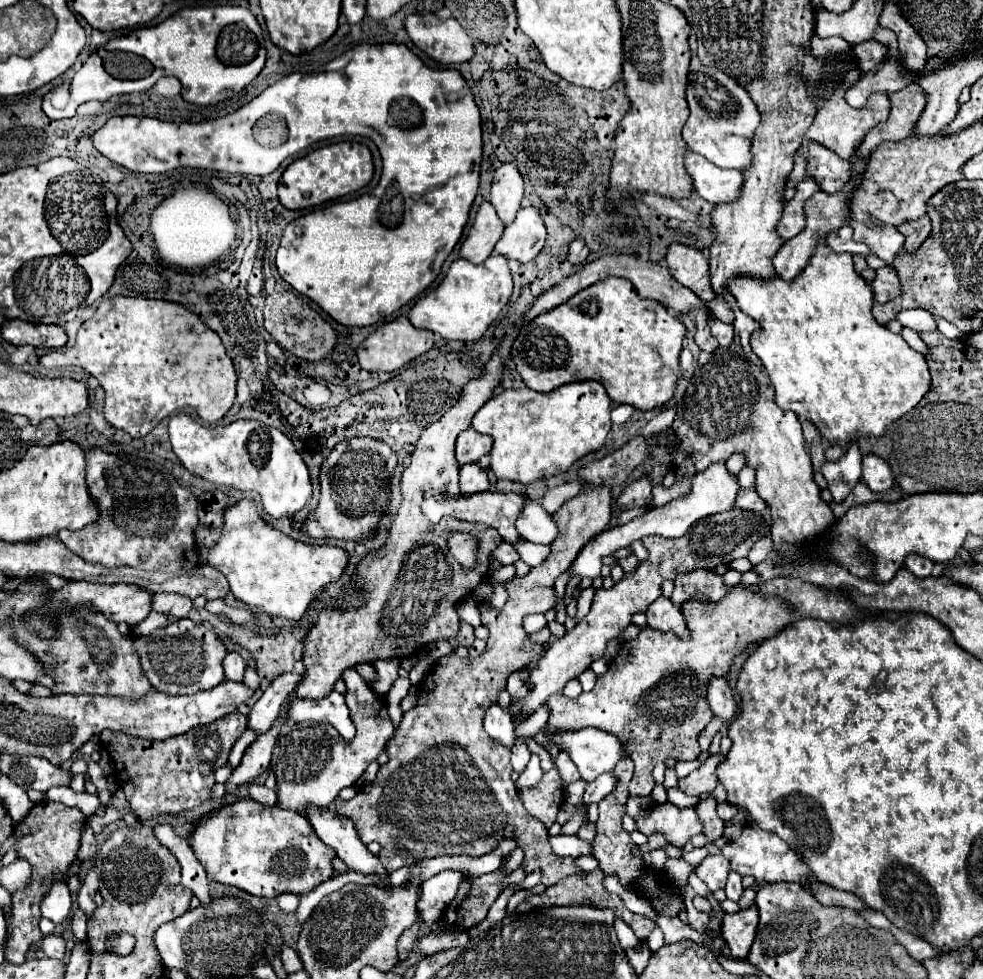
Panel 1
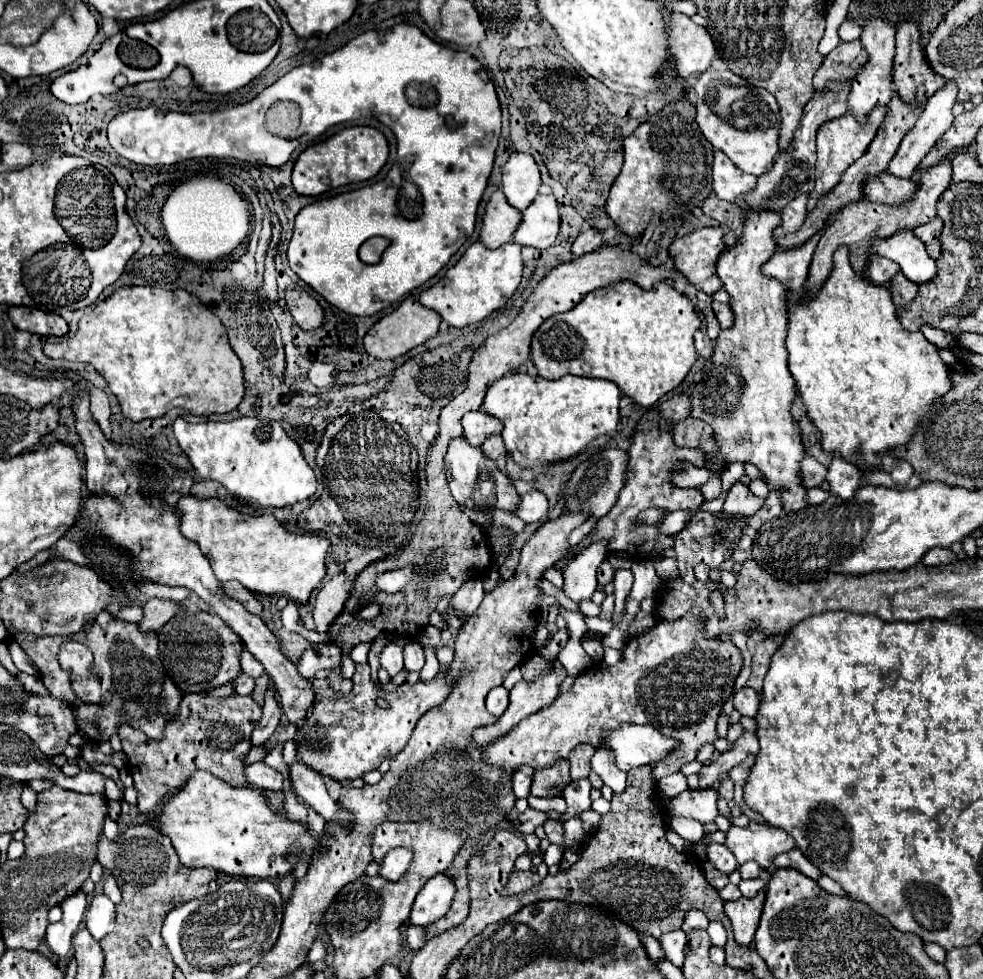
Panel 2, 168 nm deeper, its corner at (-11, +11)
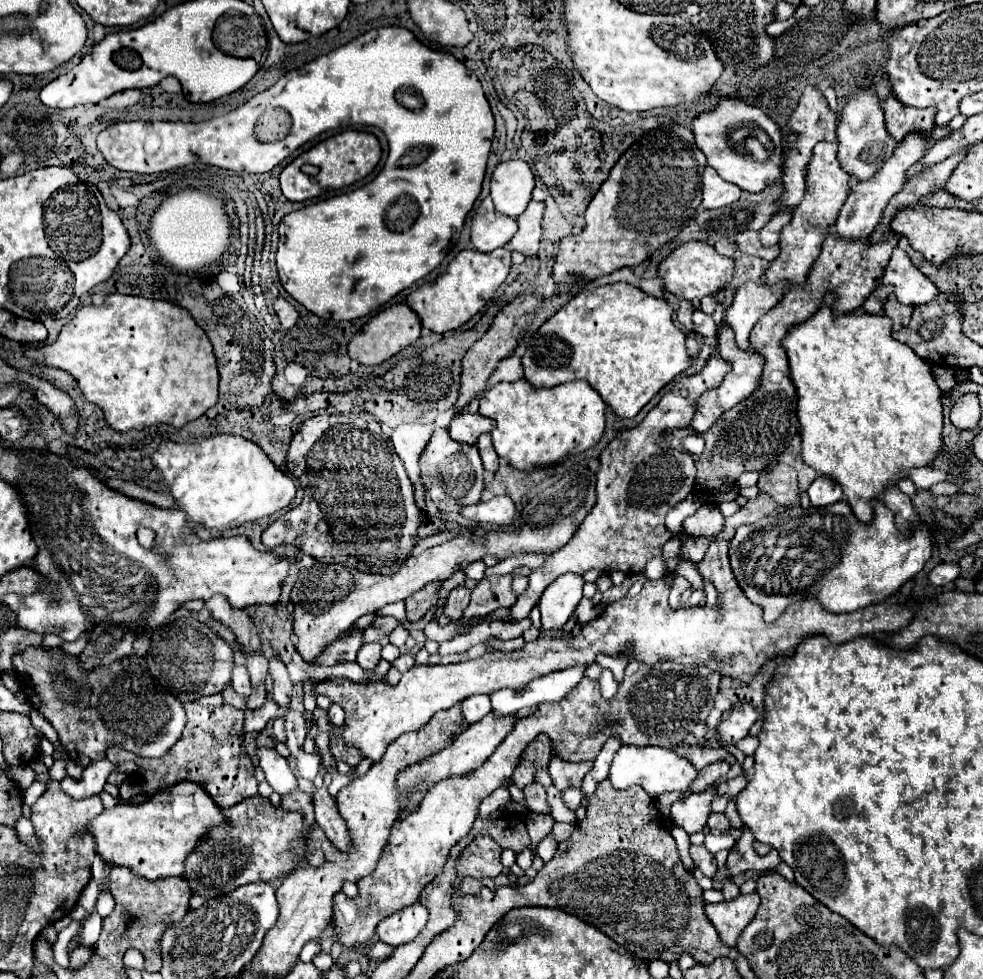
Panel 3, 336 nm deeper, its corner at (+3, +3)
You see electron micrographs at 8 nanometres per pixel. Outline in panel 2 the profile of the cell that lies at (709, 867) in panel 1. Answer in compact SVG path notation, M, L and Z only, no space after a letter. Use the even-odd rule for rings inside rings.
M710 844L708 846L708 852L706 852L706 858L722 874L730 874L730 872L734 872L738 868L738 862L736 862L734 854L724 844Z

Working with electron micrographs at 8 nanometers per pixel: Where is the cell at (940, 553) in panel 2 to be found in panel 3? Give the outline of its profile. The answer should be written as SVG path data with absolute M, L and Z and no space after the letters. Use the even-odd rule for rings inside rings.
M942 562L942 564L938 564L938 566L930 572L928 580L930 580L934 586L944 586L944 584L954 582L958 576L960 576L960 566L958 566L958 564L954 564L954 562Z

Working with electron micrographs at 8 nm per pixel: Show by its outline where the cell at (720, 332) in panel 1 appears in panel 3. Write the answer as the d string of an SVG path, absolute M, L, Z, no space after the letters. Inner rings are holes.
M696 310L696 312L694 312L692 322L694 322L694 330L696 330L698 334L702 334L702 336L714 336L714 334L718 334L718 326L716 326L716 322L712 320L712 316L704 314L702 310Z

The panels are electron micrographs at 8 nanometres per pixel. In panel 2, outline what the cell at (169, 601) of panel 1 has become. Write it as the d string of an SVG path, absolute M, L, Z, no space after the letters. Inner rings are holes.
M152 598L144 604L144 618L138 626L142 630L154 630L158 632L176 612L180 610L180 602L170 600L170 598Z

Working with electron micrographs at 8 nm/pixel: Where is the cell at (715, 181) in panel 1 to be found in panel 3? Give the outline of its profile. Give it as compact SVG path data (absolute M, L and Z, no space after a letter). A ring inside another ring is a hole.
M706 166L706 172L702 176L702 184L704 184L704 196L702 196L704 208L730 206L742 194L742 190L736 184L730 184L730 182L722 180L718 176L718 172L714 172L710 166Z

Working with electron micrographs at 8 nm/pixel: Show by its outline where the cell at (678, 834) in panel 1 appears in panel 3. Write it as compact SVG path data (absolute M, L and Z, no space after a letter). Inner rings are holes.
M710 786L706 792L694 792L686 794L684 798L676 800L672 804L672 822L680 828L684 828L688 834L702 832L706 826L706 820L710 816L710 804L716 796L716 788Z

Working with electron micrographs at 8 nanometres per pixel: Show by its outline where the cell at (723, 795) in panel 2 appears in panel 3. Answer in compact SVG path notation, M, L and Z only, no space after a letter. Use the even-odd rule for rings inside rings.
M740 774L740 776L732 778L732 780L720 782L720 784L718 784L718 796L716 796L716 800L714 800L714 810L716 810L716 812L724 812L724 810L726 810L726 804L740 794L740 790L746 786L746 782L748 782L748 780L746 780L744 774Z

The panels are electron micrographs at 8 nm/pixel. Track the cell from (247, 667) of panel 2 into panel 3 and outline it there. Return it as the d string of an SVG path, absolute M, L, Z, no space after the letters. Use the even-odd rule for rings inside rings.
M236 664L234 666L234 674L232 674L232 688L234 692L238 692L240 696L248 698L252 688L250 688L250 676L248 676L248 670L242 666L242 664Z

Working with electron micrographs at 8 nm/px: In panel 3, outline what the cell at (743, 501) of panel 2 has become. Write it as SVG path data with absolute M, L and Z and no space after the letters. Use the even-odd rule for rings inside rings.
M712 504L702 506L694 516L686 518L682 528L688 536L716 536L724 526L724 516Z

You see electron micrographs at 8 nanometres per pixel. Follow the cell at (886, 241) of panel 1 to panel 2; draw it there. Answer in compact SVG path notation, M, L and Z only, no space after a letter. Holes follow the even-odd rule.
M912 230L874 240L872 252L894 260L900 266L902 274L916 284L932 280L936 274L936 262L926 254L924 244L914 236Z

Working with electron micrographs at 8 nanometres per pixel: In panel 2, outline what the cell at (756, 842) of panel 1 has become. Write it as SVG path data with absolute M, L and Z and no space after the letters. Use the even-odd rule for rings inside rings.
M750 822L746 828L732 826L726 832L726 846L734 852L738 864L754 860L760 868L772 868L778 854L796 848L794 838L772 824Z

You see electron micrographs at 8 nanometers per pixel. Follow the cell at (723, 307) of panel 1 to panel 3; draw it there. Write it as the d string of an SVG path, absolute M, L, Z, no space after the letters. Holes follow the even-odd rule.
M680 300L678 314L676 314L676 316L678 316L678 322L684 324L688 330L694 330L694 328L692 328L692 320L690 320L690 318L692 318L692 312L694 311L694 306L692 306L688 300Z

